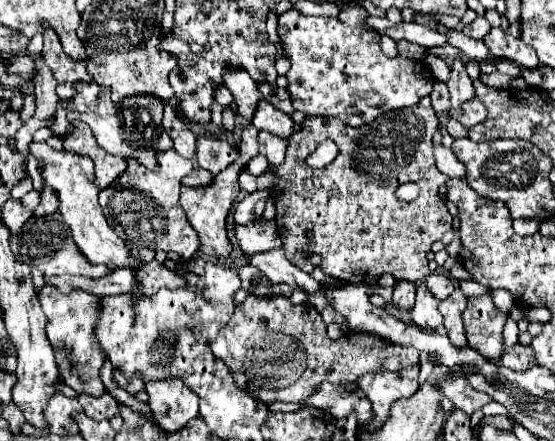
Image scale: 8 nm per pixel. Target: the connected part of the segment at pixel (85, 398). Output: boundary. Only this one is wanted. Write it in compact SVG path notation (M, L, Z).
M108 392L102 394L100 398L94 398L90 394L80 394L77 399L84 414L94 418L94 420L110 420L112 416L118 414L118 410L116 410L118 400L114 400Z

